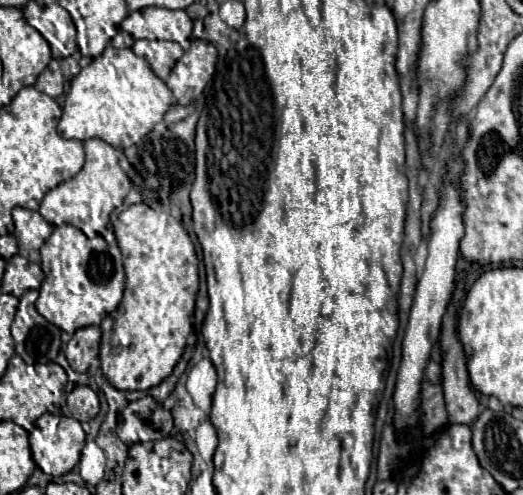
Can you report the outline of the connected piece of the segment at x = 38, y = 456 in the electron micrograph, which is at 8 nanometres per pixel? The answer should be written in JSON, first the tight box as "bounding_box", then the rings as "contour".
{"bounding_box":[29,413,85,477],"contour":[[[45,413],[35,421],[35,429],[29,433],[29,443],[31,455],[39,469],[51,477],[61,477],[79,463],[79,455],[85,445],[85,431],[81,429],[81,423],[77,419]]]}

